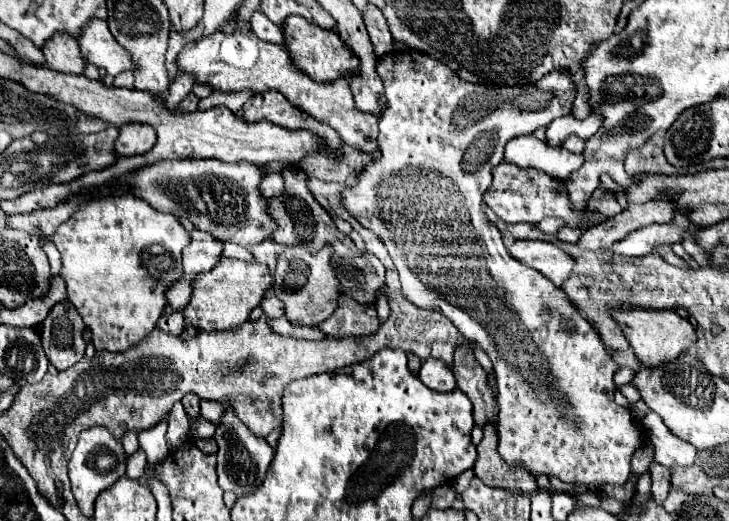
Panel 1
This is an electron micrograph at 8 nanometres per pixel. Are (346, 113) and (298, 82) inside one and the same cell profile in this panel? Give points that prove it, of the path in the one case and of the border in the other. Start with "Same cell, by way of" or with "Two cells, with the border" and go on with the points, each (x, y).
Same cell, by way of (324, 95)

